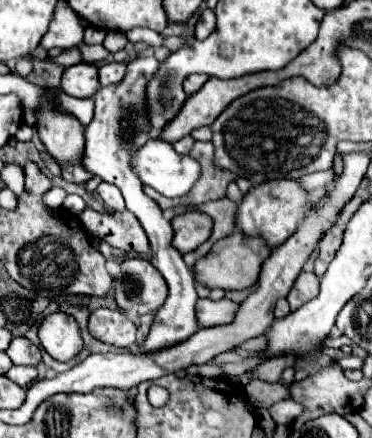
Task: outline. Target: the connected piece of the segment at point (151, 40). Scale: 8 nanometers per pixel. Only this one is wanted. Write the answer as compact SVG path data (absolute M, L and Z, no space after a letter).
M147 28L129 30L125 36L127 36L129 42L145 42L145 44L149 44L149 46L161 46L161 42L163 42L163 38L161 38L157 32L147 30Z

